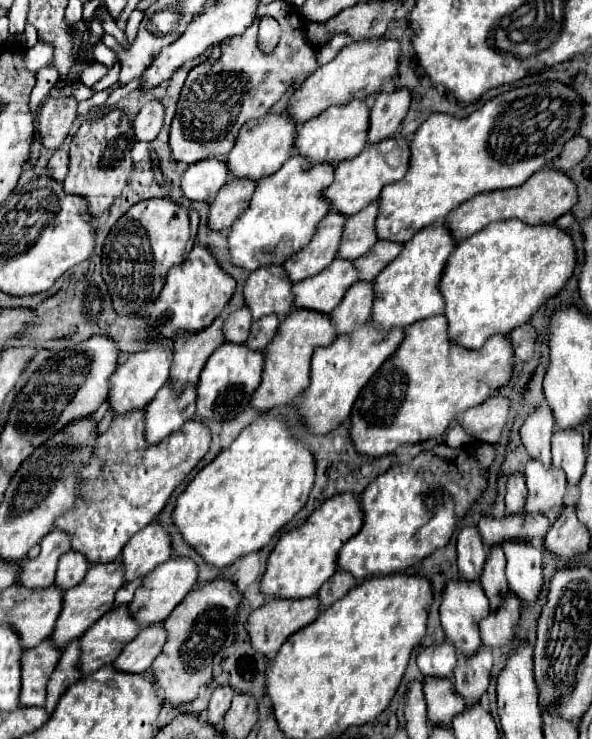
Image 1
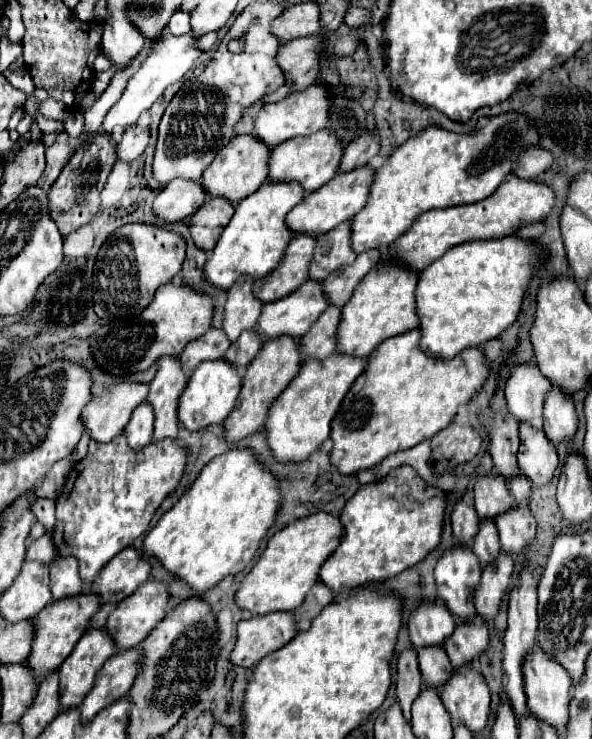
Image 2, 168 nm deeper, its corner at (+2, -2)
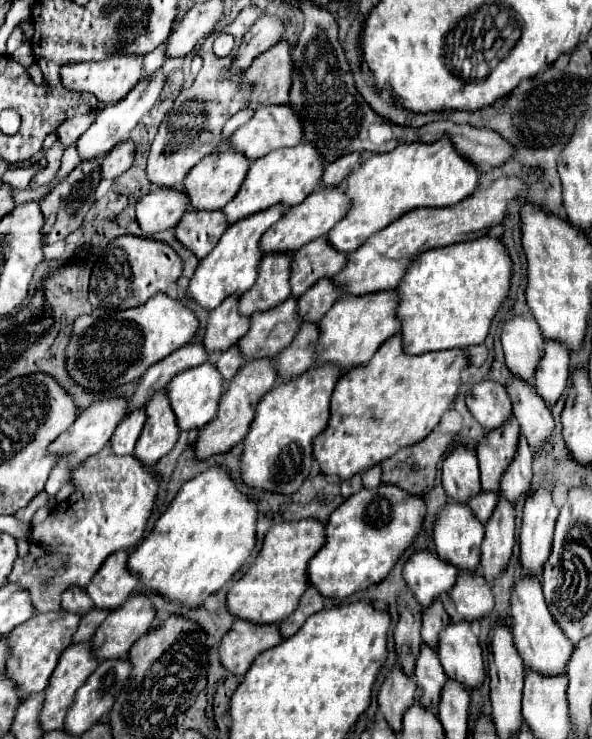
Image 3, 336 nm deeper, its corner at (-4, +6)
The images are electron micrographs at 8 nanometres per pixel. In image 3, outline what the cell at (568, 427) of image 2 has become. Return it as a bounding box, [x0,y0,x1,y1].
[536,339,570,405]

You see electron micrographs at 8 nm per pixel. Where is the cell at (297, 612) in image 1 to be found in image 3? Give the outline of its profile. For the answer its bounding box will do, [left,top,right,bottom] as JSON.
[218,619,282,677]

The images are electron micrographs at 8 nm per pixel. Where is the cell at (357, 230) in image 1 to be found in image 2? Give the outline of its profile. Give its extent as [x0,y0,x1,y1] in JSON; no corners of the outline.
[310,221,356,281]

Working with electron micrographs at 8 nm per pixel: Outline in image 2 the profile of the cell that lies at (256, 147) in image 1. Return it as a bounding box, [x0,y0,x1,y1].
[202,135,272,201]

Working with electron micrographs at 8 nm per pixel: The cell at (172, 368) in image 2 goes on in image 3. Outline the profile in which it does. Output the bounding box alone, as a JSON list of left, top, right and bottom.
[134,391,180,469]

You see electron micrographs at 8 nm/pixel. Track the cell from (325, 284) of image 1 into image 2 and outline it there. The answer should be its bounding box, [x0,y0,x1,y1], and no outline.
[258,279,328,337]

